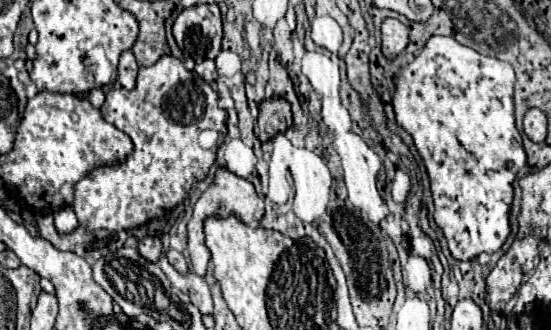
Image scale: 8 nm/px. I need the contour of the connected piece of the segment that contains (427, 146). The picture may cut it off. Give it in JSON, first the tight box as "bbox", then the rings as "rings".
{"bbox":[392,36,526,260],"rings":[[[430,36],[424,44],[424,48],[420,50],[418,56],[414,56],[412,62],[408,62],[394,78],[392,78],[392,108],[396,114],[396,122],[414,138],[414,146],[422,156],[422,162],[428,170],[430,176],[430,188],[432,188],[432,198],[434,198],[434,222],[438,224],[438,228],[444,232],[446,240],[448,240],[448,248],[452,252],[452,256],[456,260],[472,260],[474,256],[486,252],[492,254],[496,250],[500,250],[500,246],[506,242],[508,234],[510,234],[510,224],[508,224],[508,212],[512,206],[512,184],[516,180],[518,170],[526,164],[526,152],[522,148],[522,138],[520,132],[514,126],[514,68],[508,62],[502,62],[498,58],[490,58],[484,56],[460,42],[456,42],[452,36]]]}

